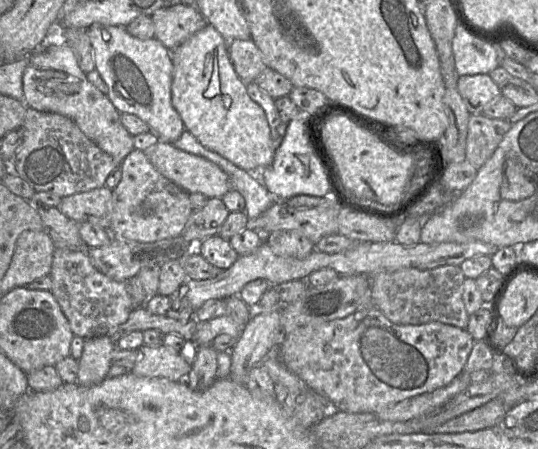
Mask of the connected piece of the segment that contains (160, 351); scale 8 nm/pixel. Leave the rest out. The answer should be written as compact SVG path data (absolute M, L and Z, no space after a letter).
M164 344L157 347L142 345L137 351L137 361L130 370L135 375L181 381L191 370L191 365L181 353Z

